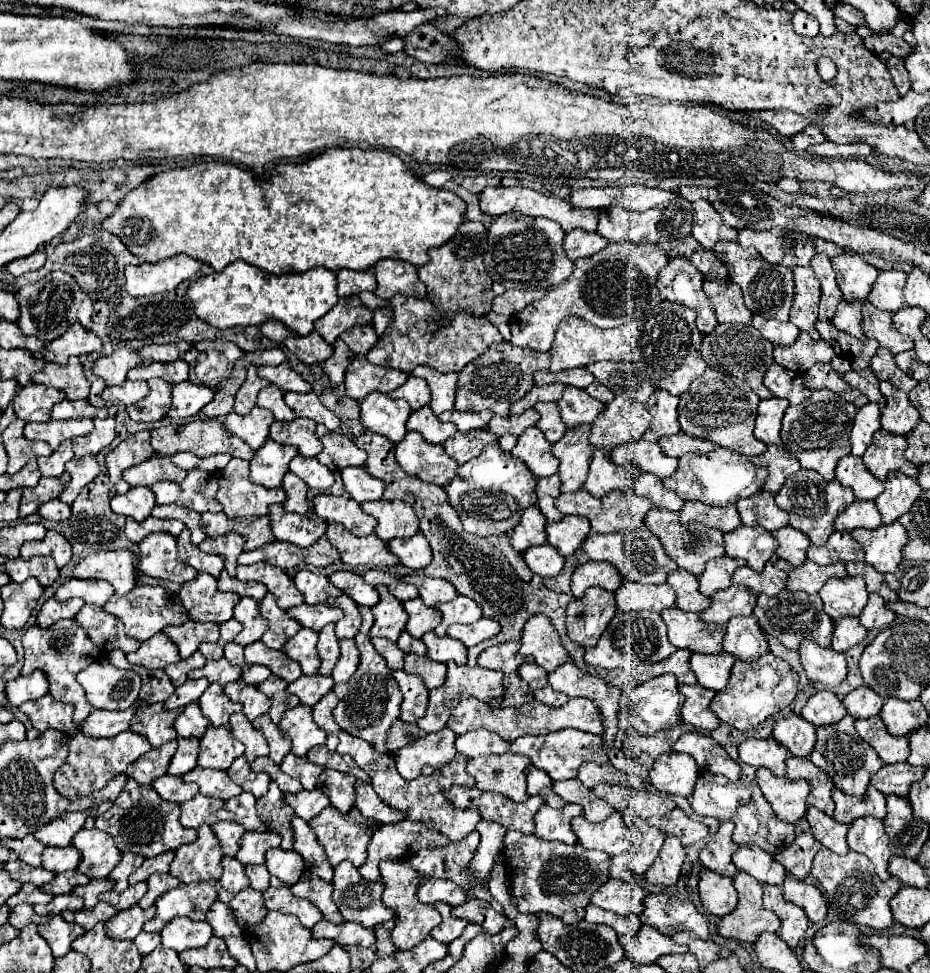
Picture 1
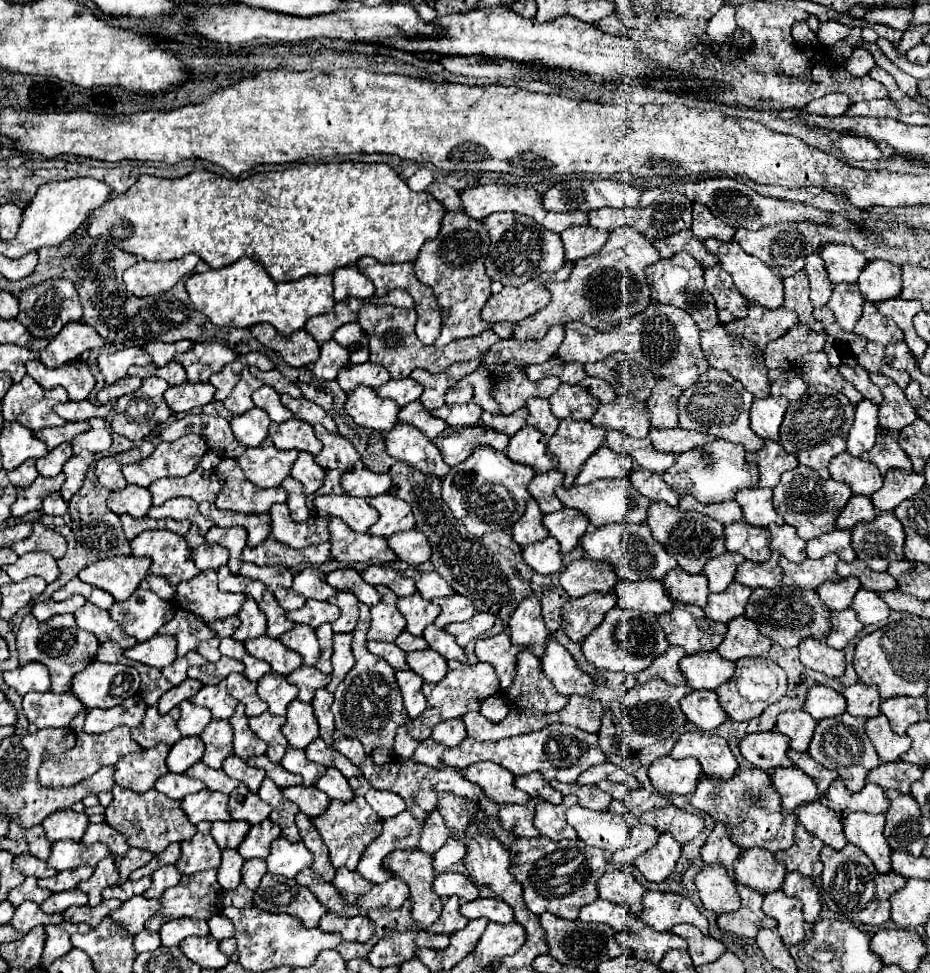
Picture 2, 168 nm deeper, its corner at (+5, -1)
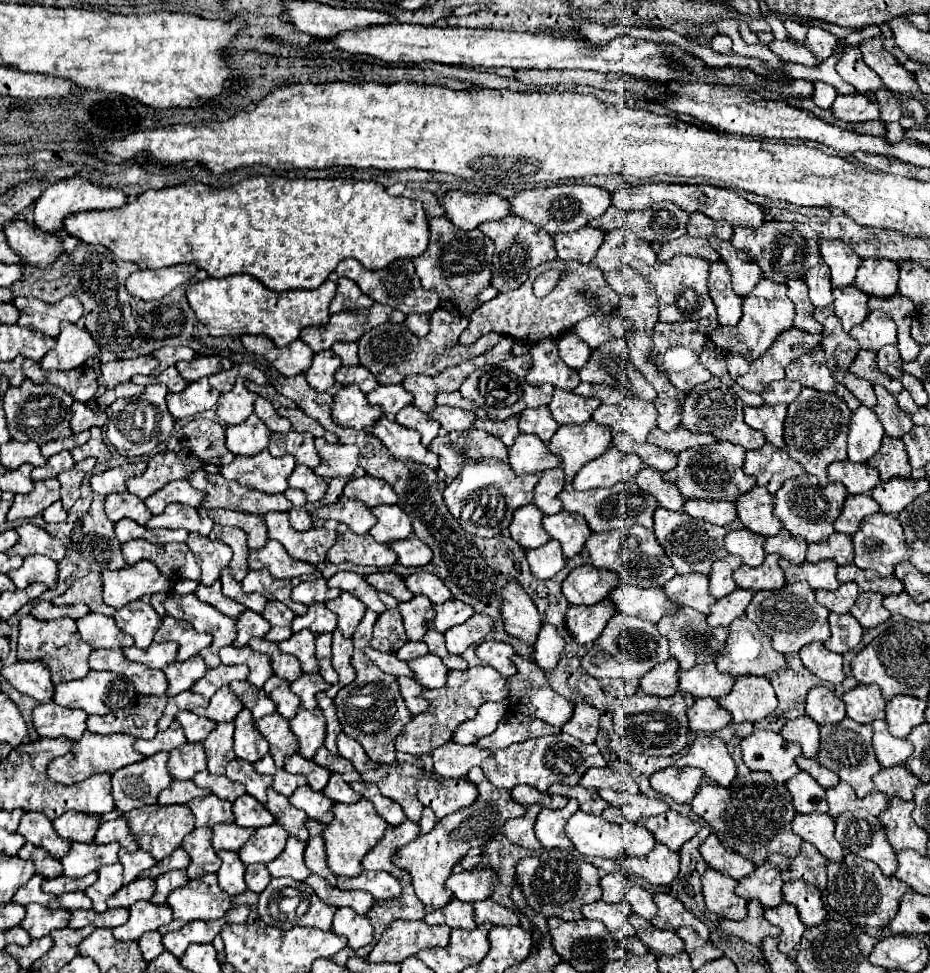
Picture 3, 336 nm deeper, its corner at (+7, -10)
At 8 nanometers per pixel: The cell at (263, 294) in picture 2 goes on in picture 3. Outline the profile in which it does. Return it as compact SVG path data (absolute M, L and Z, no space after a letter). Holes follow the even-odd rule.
M234 274L226 278L206 278L190 284L186 298L196 318L208 328L210 336L242 336L264 334L276 346L288 346L294 342L302 328L322 326L330 318L328 306L336 294L336 282L326 280L316 290L288 290L274 292L260 284L250 274Z

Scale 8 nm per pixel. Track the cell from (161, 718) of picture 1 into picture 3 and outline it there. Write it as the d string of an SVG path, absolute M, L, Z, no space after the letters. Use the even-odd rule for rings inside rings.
M174 720L174 722L170 724L170 728L164 730L164 732L158 732L156 738L152 738L152 740L136 740L134 748L136 748L142 756L152 756L152 754L158 754L158 752L162 752L162 750L170 752L170 750L182 746L184 742L186 742L186 736L184 736L184 732L182 732L182 726Z

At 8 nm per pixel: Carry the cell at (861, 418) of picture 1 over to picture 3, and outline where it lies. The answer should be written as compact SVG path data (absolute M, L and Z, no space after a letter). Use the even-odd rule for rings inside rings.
M860 406L850 420L848 458L852 462L868 462L868 458L878 452L882 438L884 428L878 422L876 412L866 406Z

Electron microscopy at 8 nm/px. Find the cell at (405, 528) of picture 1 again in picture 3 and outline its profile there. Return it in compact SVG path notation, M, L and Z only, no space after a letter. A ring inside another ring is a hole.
M376 506L372 508L374 516L378 518L376 526L370 530L370 534L382 542L382 544L388 544L388 542L394 542L394 540L404 540L412 534L412 522L408 518L408 514L400 508L400 506Z

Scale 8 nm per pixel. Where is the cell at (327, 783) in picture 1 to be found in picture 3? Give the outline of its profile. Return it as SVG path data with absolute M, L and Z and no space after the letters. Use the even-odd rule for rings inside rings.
M332 774L330 776L330 780L328 780L328 784L326 784L326 788L322 790L330 800L334 800L334 802L358 802L362 796L358 794L358 792L354 792L352 788L350 788L350 784L346 784L344 780L342 780L342 776L338 776L338 774Z

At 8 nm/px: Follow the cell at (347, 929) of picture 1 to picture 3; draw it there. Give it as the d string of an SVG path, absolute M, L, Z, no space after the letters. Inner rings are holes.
M338 908L334 914L332 930L348 938L348 946L358 950L374 940L374 928L366 916L356 914L352 908Z

